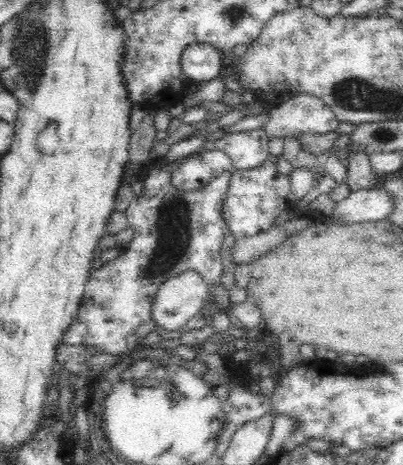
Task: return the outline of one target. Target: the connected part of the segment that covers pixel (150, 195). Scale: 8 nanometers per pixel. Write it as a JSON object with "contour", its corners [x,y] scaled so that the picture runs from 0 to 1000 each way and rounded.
{"contour":[[[402,359],[370,361],[352,387],[357,404],[350,417],[310,454],[320,488],[333,492],[328,520],[315,527],[308,542],[298,542],[290,555],[268,559],[243,581],[226,581],[208,637],[199,643],[199,658],[154,720],[156,740],[171,744],[203,740],[233,746],[243,759],[293,766],[313,753],[328,753],[337,744],[328,735],[340,731],[342,723],[360,723],[377,710],[387,710],[409,731],[447,729],[462,710],[457,701],[424,712],[390,703],[387,690],[377,690],[377,658],[402,611],[417,598],[467,581],[491,585],[519,615],[541,615],[548,609],[556,570],[551,570],[546,542],[556,512],[571,503],[553,469],[553,437],[573,389],[571,370],[553,370],[531,387],[521,387],[506,404],[476,409],[476,413],[452,413],[432,404],[419,394],[422,370],[412,370]]]}

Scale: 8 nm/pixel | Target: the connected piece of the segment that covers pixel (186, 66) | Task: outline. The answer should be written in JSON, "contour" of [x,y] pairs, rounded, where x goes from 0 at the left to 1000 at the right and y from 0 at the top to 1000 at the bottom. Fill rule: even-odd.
{"contour":[[[476,92],[462,99],[447,125],[457,163],[481,176],[546,166],[546,155],[558,155],[558,138],[561,129],[546,125],[546,108],[511,92]]]}

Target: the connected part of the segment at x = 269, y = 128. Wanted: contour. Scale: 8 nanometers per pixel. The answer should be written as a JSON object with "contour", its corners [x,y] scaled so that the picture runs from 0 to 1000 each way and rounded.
{"contour":[[[734,202],[672,230],[650,277],[667,297],[744,297],[759,284],[809,288],[834,282],[841,260],[821,234],[779,204]]]}

